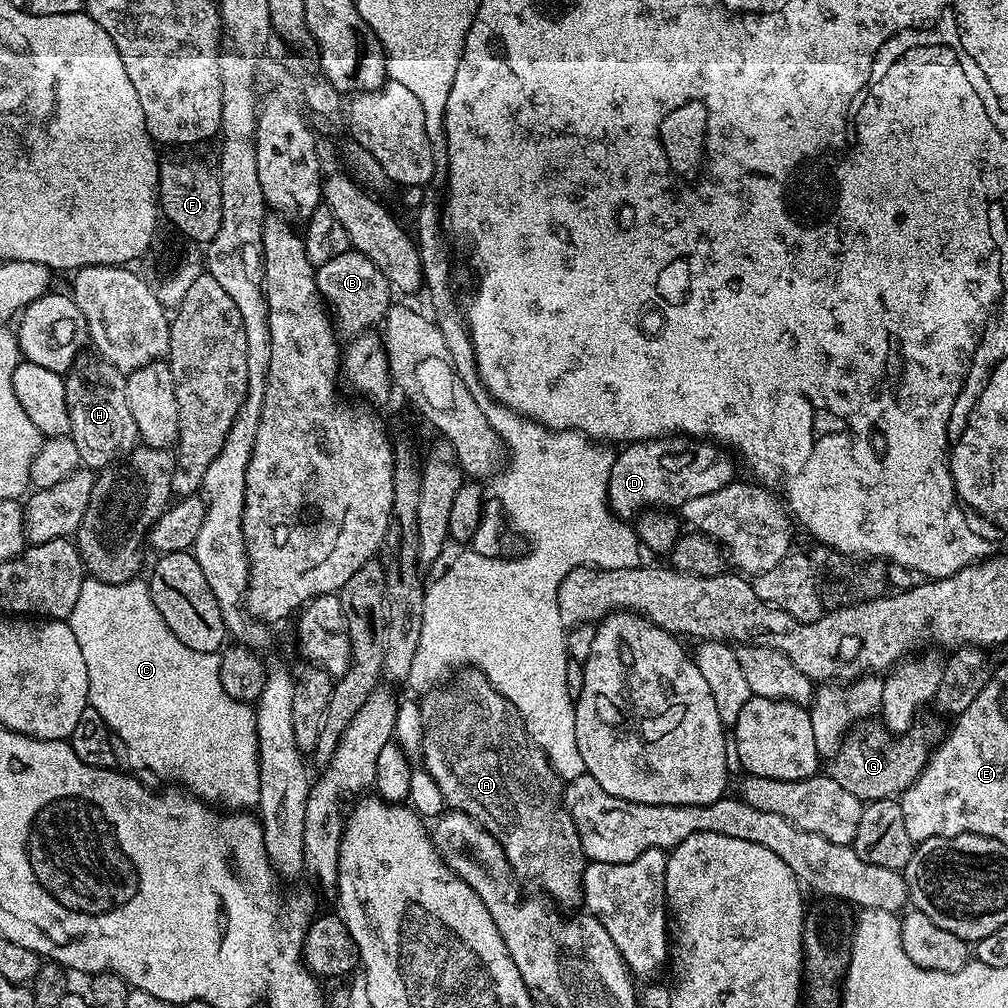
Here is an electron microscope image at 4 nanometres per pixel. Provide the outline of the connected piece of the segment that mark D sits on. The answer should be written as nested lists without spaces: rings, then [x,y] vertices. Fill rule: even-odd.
[[[639,440],[621,447],[616,452],[616,461],[608,479],[608,507],[620,518],[635,517],[651,508],[679,510],[692,498],[714,494],[714,490],[722,490],[737,479],[737,461],[732,461],[723,447],[712,442],[697,444],[700,445],[693,450],[692,457],[685,464],[676,464],[673,468],[668,468],[664,461],[664,448],[660,440]]]

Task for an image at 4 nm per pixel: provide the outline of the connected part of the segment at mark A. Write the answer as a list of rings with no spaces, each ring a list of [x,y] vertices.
[[[468,670],[465,672],[468,673],[466,673],[465,676],[458,677],[456,684],[450,685],[449,688],[441,687],[439,690],[433,690],[419,701],[421,717],[424,720],[424,739],[422,747],[422,755],[424,754],[424,764],[426,766],[424,768],[427,774],[437,783],[438,788],[444,795],[445,805],[447,805],[449,809],[469,816],[474,822],[481,824],[481,826],[500,843],[517,881],[524,883],[525,880],[526,883],[533,884],[538,890],[536,891],[537,893],[551,898],[557,905],[565,904],[568,908],[574,907],[576,903],[579,905],[584,894],[586,857],[584,855],[582,842],[580,841],[579,831],[575,826],[575,820],[565,805],[565,789],[562,787],[562,781],[560,777],[556,775],[556,771],[553,770],[552,763],[548,761],[548,755],[532,740],[532,736],[528,733],[524,725],[524,719],[516,713],[514,705],[512,705],[509,700],[504,699],[504,695],[485,678],[483,672],[479,670]]]

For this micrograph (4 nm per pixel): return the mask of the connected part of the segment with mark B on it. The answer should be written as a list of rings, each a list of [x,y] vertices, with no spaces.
[[[355,250],[338,254],[316,268],[316,290],[321,301],[330,309],[334,327],[341,337],[355,338],[369,331],[375,325],[372,324],[375,320],[376,323],[383,321],[394,303],[394,289],[386,274],[382,274],[382,270],[378,270],[370,258]]]

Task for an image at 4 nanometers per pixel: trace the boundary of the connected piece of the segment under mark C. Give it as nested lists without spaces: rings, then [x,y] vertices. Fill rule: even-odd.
[[[84,579],[82,594],[78,594],[78,603],[66,623],[74,630],[86,662],[88,703],[102,714],[115,739],[128,747],[133,761],[136,759],[160,776],[176,775],[191,795],[213,805],[225,804],[228,810],[248,810],[251,804],[259,805],[260,750],[253,705],[236,700],[223,689],[220,652],[190,650],[166,626],[143,579],[121,584]]]

